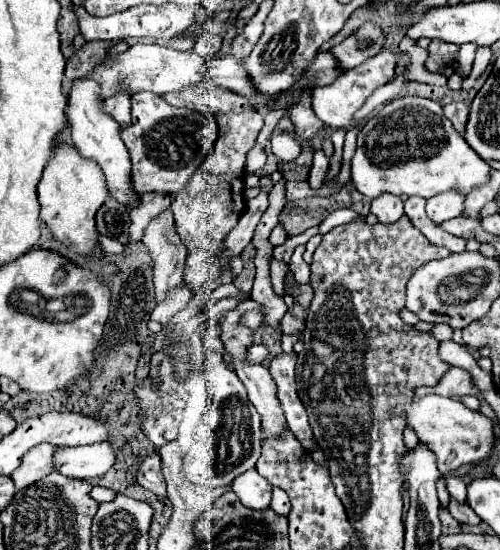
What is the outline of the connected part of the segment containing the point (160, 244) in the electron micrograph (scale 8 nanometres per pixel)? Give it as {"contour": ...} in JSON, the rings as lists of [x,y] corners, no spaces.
{"contour":[[[170,209],[156,215],[144,229],[142,243],[148,247],[154,261],[154,287],[156,301],[164,301],[166,293],[184,281],[186,247],[174,233],[174,217]]]}

